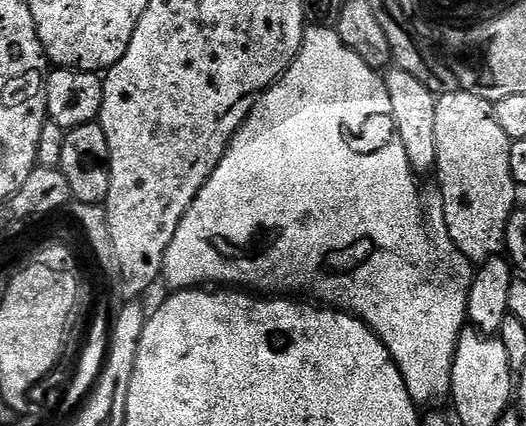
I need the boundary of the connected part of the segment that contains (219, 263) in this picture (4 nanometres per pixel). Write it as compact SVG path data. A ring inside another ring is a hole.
M305 28L304 42L300 48L299 55L292 60L292 65L284 72L283 77L271 89L267 89L260 96L260 100L256 102L256 106L250 111L250 115L244 120L240 130L232 137L232 141L228 145L228 150L222 155L218 167L212 172L210 179L202 187L202 191L198 191L198 195L194 199L192 206L186 211L182 223L178 223L178 231L174 231L174 239L164 256L163 280L165 282L168 280L173 285L171 288L176 291L193 287L212 287L217 285L220 287L247 287L252 291L275 291L280 295L303 295L305 298L311 299L321 306L335 307L343 312L351 313L352 316L359 317L361 321L366 322L379 335L380 341L386 347L386 351L390 351L390 355L394 359L394 363L398 367L398 371L402 375L402 379L406 383L406 387L410 391L413 401L416 402L417 406L424 407L424 405L430 404L431 401L438 400L439 397L447 398L452 392L452 364L454 363L454 355L456 354L456 344L460 342L460 334L466 325L468 288L472 286L474 269L468 263L461 264L461 269L451 269L450 266L443 265L440 262L440 257L436 254L436 249L432 246L431 239L428 238L428 229L424 226L424 209L420 206L420 189L416 186L416 181L418 181L417 174L413 173L406 159L406 147L402 147L402 139L398 139L398 135L396 134L394 119L390 111L390 95L384 86L383 76L377 70L370 68L362 59L358 59L358 55L354 55L354 51L350 51L350 47L346 47L346 43L342 43L342 39L336 34L335 28Z

